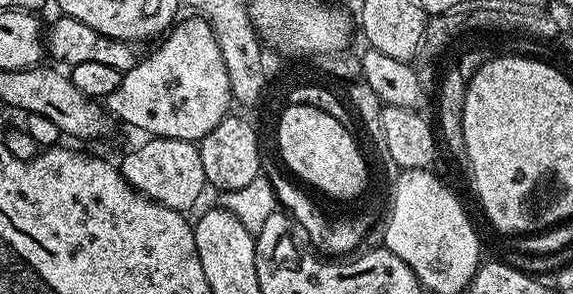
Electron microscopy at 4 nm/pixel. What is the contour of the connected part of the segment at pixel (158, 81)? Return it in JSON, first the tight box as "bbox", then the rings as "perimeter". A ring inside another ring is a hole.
{"bbox":[102,17,234,143],"perimeter":[[[191,17],[184,23],[177,23],[149,58],[141,57],[134,68],[121,73],[118,88],[114,88],[110,96],[102,99],[113,119],[120,121],[121,118],[126,125],[133,126],[136,130],[145,130],[145,135],[154,138],[177,138],[199,143],[230,114],[233,109],[231,106],[234,106],[230,76],[226,72],[216,35],[212,33],[212,25],[205,18]]]}

